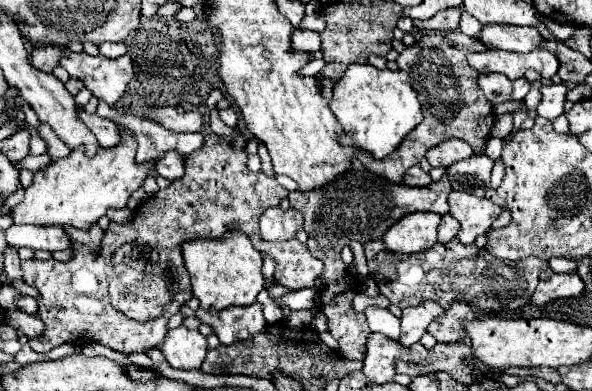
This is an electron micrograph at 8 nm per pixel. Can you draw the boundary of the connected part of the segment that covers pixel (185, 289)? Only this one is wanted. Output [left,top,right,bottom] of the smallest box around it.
[22,134,322,352]

